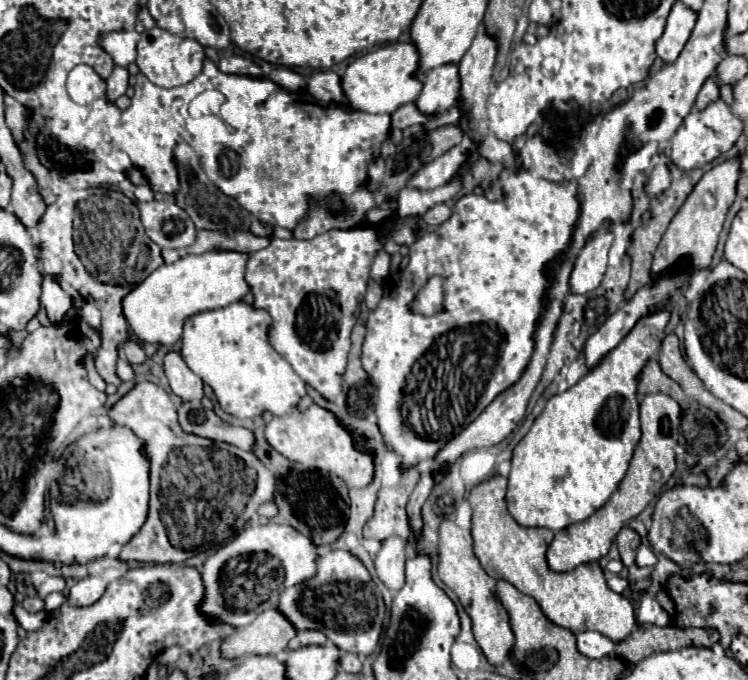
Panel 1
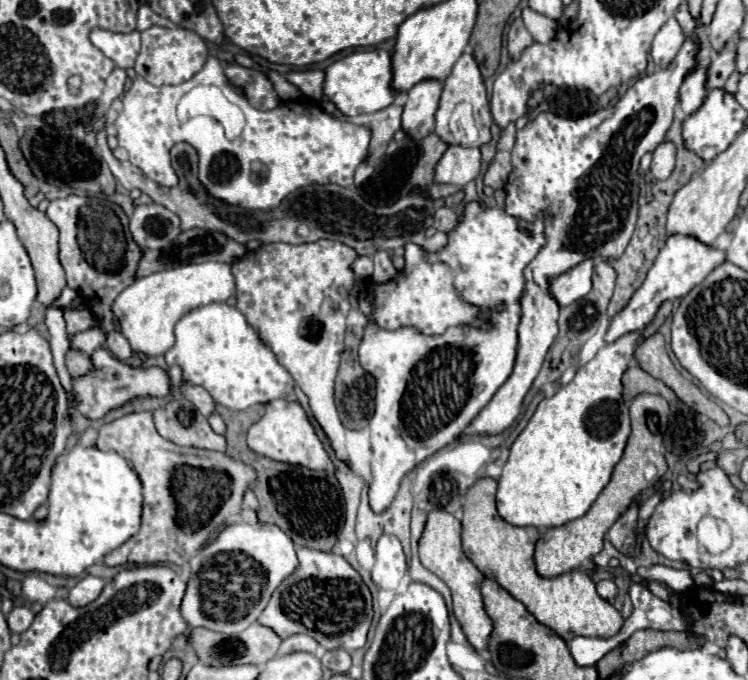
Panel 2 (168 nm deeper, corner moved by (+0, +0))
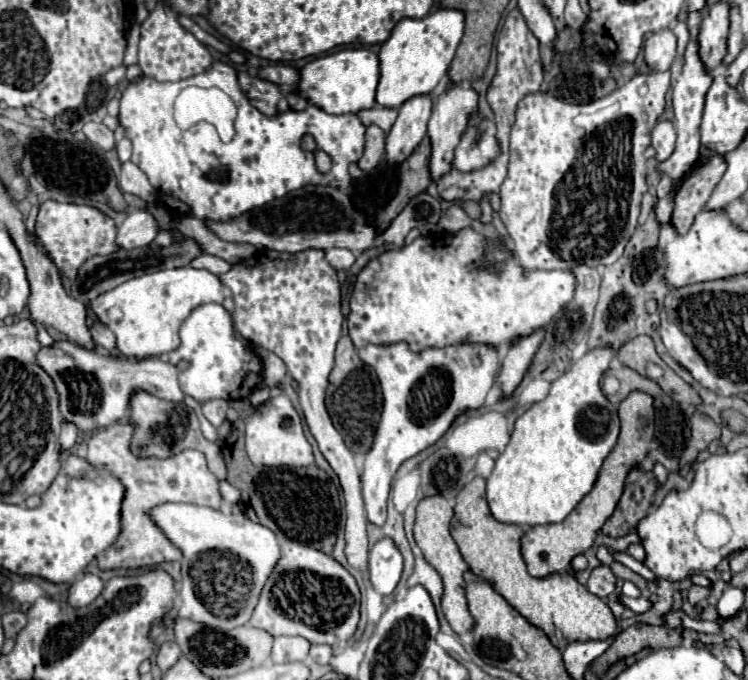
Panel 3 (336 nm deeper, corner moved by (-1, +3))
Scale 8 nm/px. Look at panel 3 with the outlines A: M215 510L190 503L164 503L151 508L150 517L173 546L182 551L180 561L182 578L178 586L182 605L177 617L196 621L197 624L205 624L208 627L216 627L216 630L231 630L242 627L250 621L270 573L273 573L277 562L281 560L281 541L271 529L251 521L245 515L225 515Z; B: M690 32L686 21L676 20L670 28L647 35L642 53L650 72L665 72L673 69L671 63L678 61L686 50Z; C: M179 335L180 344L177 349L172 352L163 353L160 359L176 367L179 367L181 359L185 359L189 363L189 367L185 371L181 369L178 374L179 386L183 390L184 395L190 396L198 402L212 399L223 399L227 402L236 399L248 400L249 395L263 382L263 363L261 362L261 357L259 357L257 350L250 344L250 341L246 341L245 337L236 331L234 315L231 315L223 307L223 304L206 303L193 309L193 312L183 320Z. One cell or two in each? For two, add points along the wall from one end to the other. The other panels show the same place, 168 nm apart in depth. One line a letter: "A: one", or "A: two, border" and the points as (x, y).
A: one
B: two, border (671, 27), (672, 33), (677, 40), (677, 55), (679, 57)
C: one

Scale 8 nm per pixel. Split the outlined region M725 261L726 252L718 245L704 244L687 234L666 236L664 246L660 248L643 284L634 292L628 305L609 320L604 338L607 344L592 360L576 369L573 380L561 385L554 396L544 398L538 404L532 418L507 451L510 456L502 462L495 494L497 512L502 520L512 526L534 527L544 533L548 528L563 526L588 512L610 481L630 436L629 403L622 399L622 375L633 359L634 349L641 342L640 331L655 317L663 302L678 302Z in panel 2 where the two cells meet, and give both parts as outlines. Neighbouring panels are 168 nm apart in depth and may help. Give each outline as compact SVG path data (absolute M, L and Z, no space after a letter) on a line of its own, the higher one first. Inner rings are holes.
M687 234L667 235L664 246L660 248L643 284L634 292L628 305L609 320L605 342L615 342L628 333L640 333L655 317L663 302L668 300L678 302L725 261L727 261L726 252L718 245L704 244Z
M634 332L625 334L621 338L618 338L615 342L605 344L603 348L598 350L592 360L576 369L573 380L565 385L561 385L561 388L558 389L558 392L556 392L554 396L544 398L544 400L538 404L536 411L533 416L531 416L532 418L530 418L530 421L526 424L524 430L518 434L518 437L514 440L512 446L507 451L507 454L510 454L510 456L508 456L508 460L505 462L504 458L502 462L502 473L498 478L497 490L495 494L497 512L502 520L505 520L508 524L512 524L512 526L534 527L541 533L544 533L544 531L548 530L548 528L563 526L563 524L566 524L571 520L581 518L584 514L586 514L586 512L588 512L592 503L595 502L600 492L602 492L604 487L606 487L606 484L610 481L613 469L620 461L620 457L622 456L624 448L626 447L626 442L628 441L628 436L630 436L631 427L629 403L626 403L622 399L622 375L626 372L630 361L633 359L634 349L638 347L640 342L640 333Z

